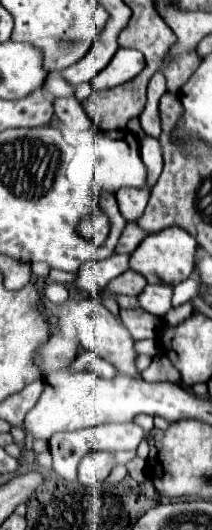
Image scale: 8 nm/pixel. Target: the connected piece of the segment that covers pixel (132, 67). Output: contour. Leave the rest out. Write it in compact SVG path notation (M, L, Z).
M118 49L112 57L110 65L106 65L96 77L92 79L92 87L96 91L112 89L134 79L144 69L144 55L136 49Z

